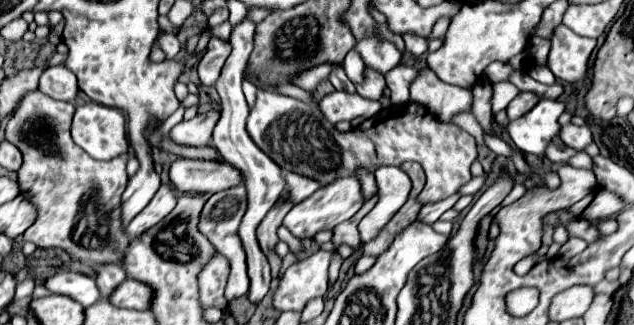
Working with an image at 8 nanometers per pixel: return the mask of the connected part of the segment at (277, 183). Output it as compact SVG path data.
M245 16L237 26L233 26L231 32L231 46L233 52L227 58L223 72L215 84L219 96L221 96L221 120L217 122L217 128L213 130L213 146L219 148L219 152L225 156L225 162L233 164L233 168L239 170L239 174L243 176L243 184L247 188L247 212L239 224L239 238L243 242L243 250L247 254L247 266L249 266L249 278L251 278L251 288L249 288L249 300L251 302L259 302L267 292L269 292L269 284L271 284L271 268L267 262L267 256L261 252L259 244L257 244L257 236L255 230L259 226L259 222L265 218L265 214L271 210L271 206L275 204L275 200L279 198L285 180L281 178L281 168L269 160L269 156L265 156L257 144L249 138L247 130L245 130L245 120L249 116L249 108L247 108L247 100L243 94L243 70L247 66L249 54L253 50L253 34L255 34L255 22Z

